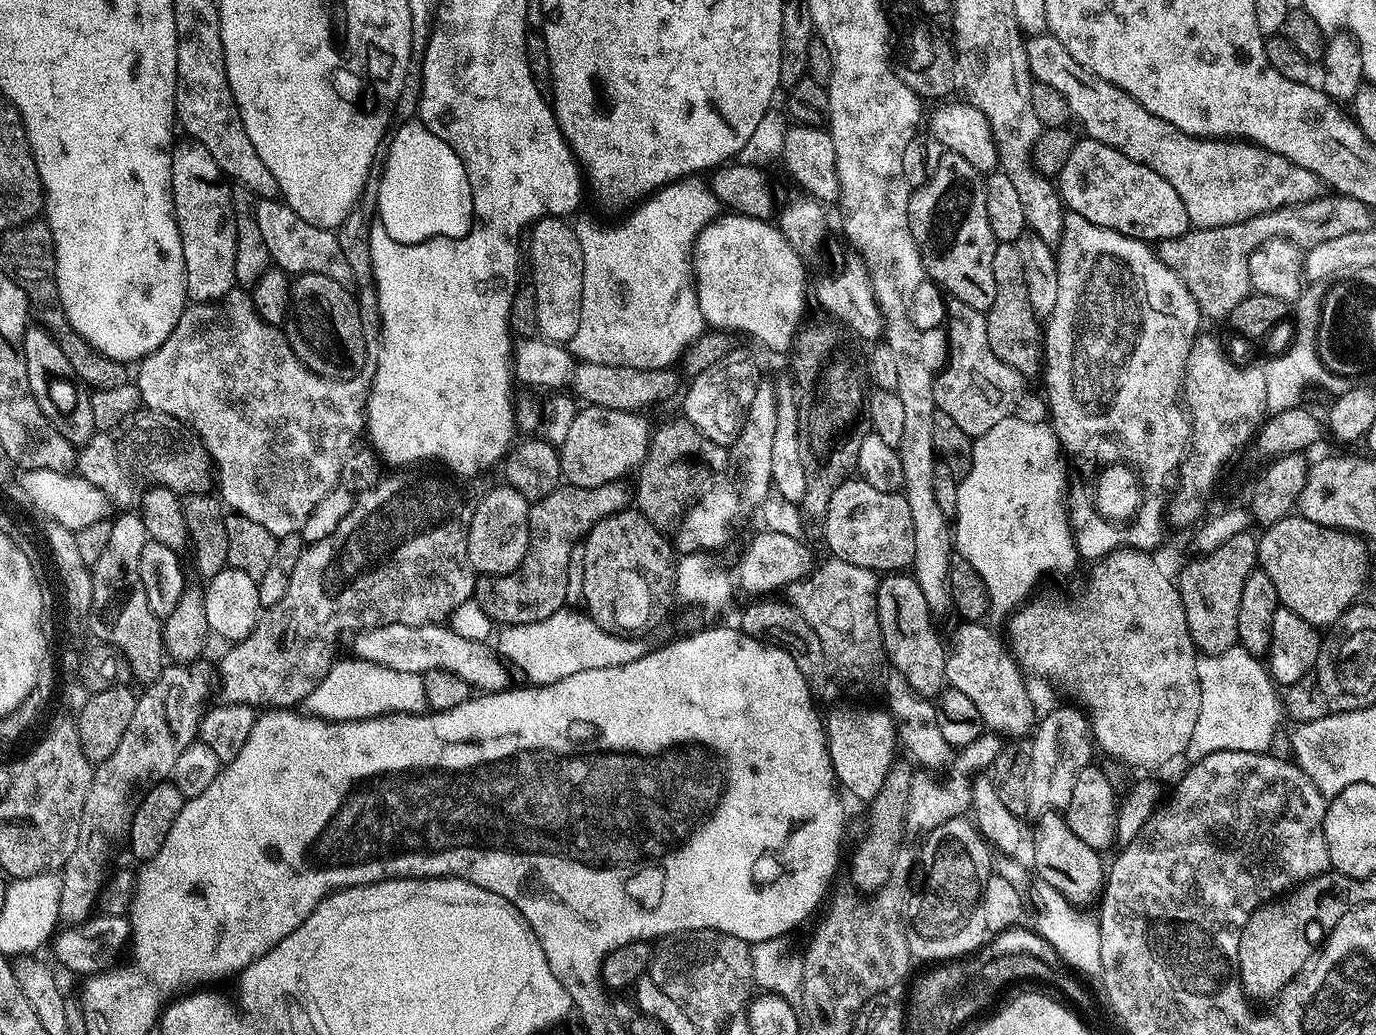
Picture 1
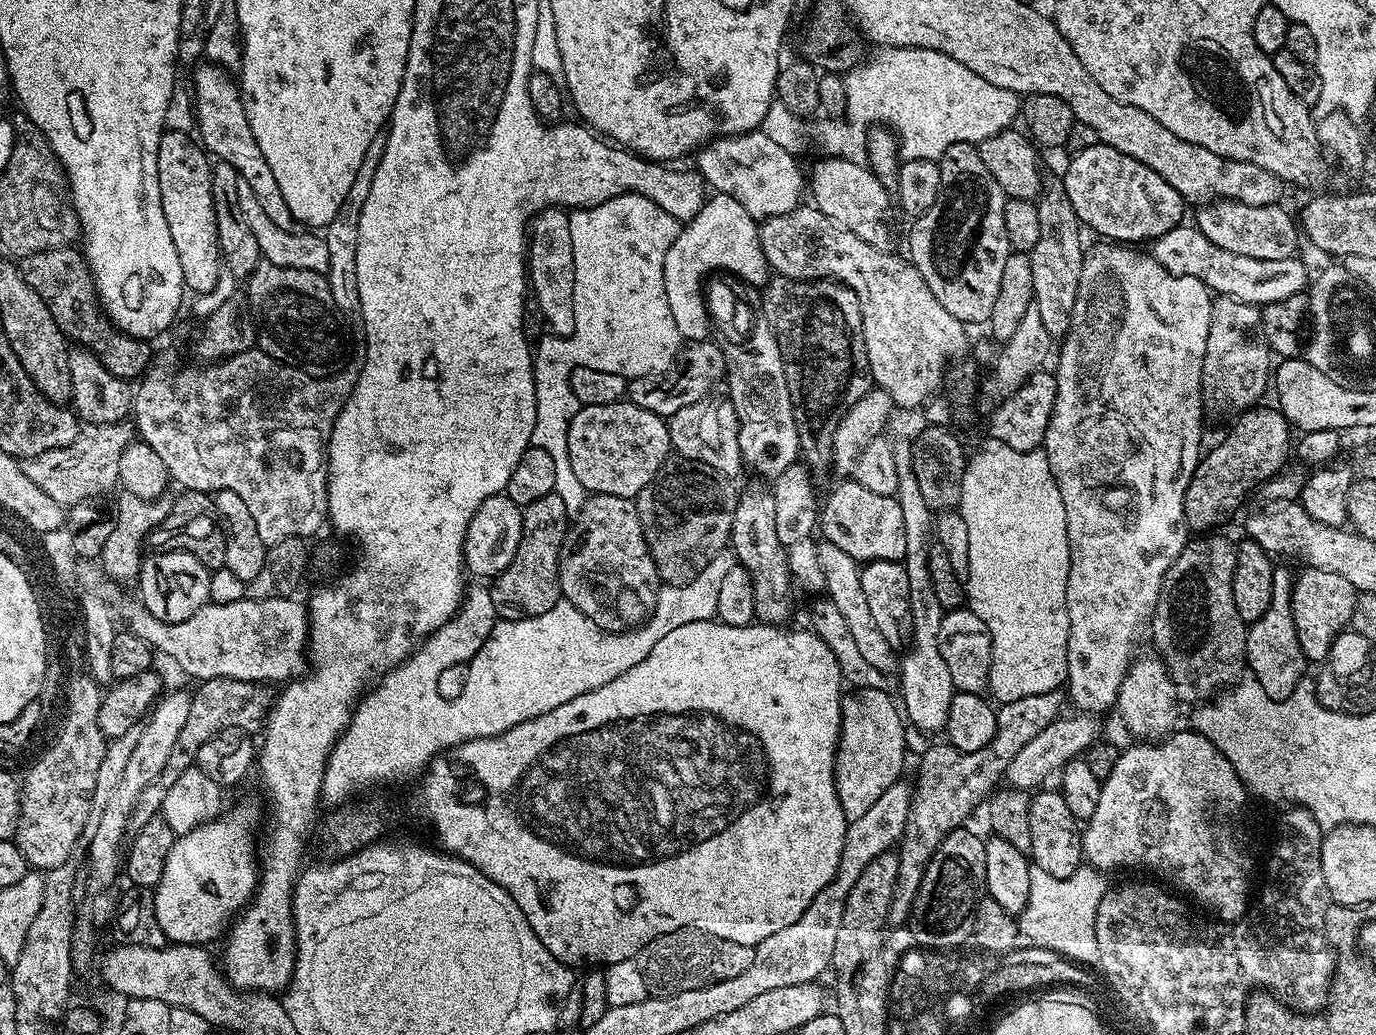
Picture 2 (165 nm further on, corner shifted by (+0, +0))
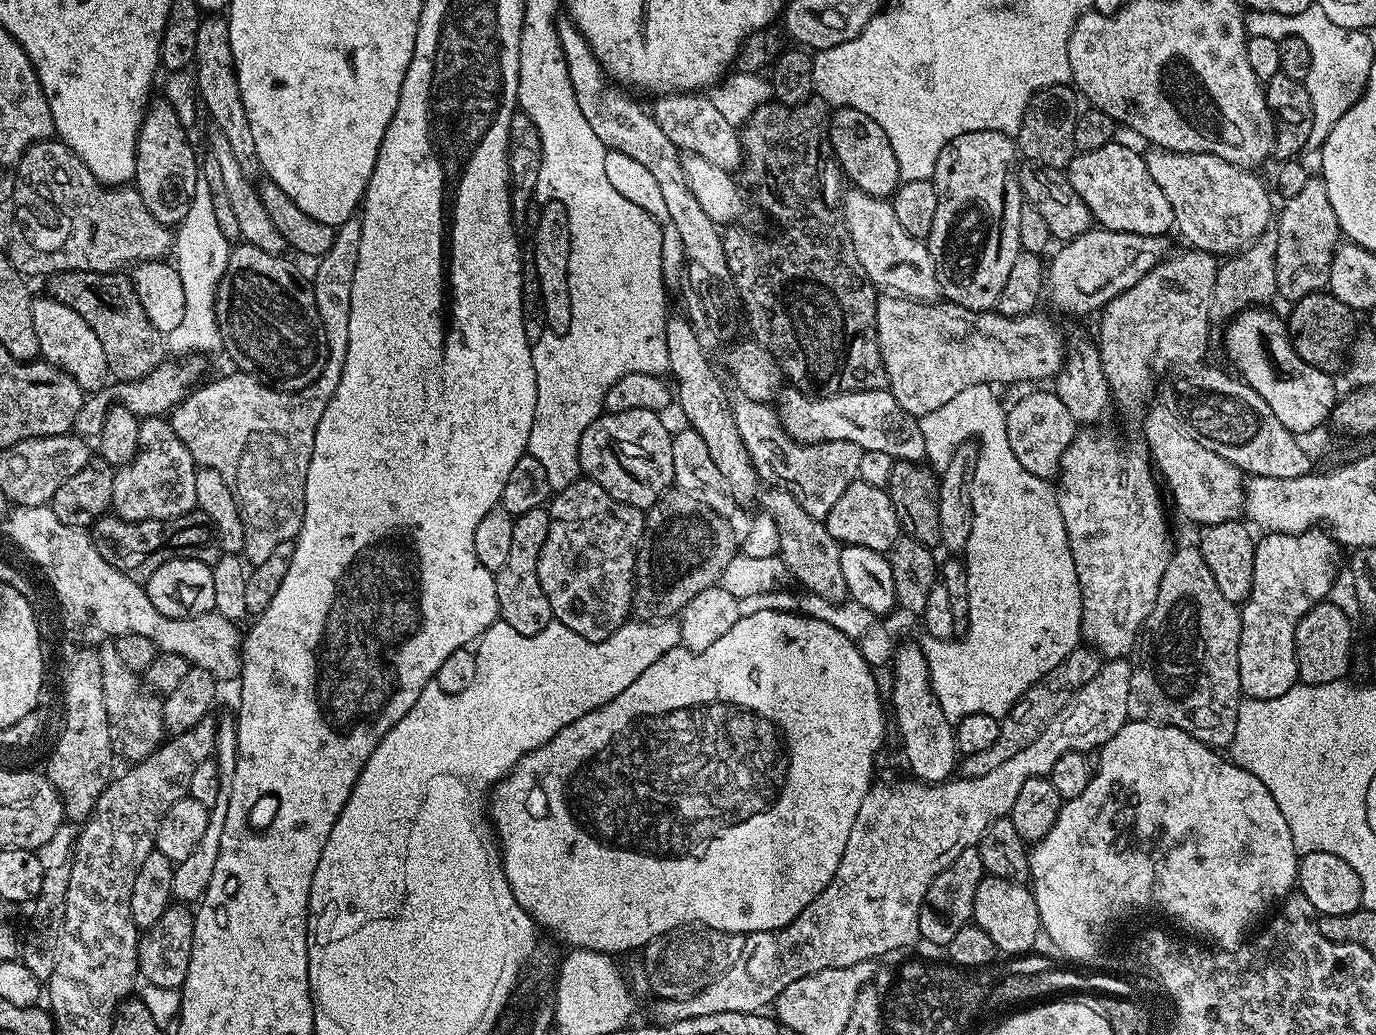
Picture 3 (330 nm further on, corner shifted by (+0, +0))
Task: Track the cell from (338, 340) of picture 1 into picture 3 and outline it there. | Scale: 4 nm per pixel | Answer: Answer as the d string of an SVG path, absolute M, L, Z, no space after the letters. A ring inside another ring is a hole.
M237 243L228 253L226 270L216 291L216 321L220 323L223 351L228 351L237 369L252 374L257 371L257 364L264 368L267 383L273 388L281 392L298 392L322 374L327 362L327 338L309 281L300 277L299 270L286 257L258 250L253 244Z

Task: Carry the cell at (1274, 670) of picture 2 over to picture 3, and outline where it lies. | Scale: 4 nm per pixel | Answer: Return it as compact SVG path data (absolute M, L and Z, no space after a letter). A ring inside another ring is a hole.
M1309 530L1298 536L1270 532L1256 540L1254 550L1254 586L1240 608L1240 641L1238 642L1238 678L1240 691L1247 699L1265 700L1286 694L1298 683L1298 662L1294 634L1298 622L1316 604L1325 603L1336 580L1336 567L1342 564L1342 548L1324 530Z

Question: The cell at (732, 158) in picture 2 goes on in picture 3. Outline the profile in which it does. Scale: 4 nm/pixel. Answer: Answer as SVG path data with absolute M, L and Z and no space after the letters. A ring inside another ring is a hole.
M670 92L667 96L659 97L655 103L656 105L650 108L653 119L681 153L700 156L706 159L706 162L731 172L737 171L743 165L738 128L722 118L722 114L707 95Z

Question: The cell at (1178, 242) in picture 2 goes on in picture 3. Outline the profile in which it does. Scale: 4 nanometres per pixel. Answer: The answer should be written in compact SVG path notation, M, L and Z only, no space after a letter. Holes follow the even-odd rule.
M1093 226L1078 238L1061 243L1046 272L1046 292L1064 312L1099 313L1118 294L1130 290L1154 266L1168 259L1169 241L1163 236L1115 232Z

